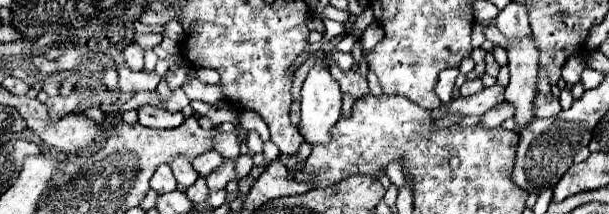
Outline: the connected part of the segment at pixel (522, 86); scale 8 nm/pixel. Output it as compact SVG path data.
M488 26L485 29L485 37L507 51L511 81L505 89L505 99L507 103L515 105L515 121L517 121L517 133L519 133L523 125L527 125L527 121L533 119L531 109L537 93L539 49L531 35L507 39L507 37L501 37L501 31L494 26Z

